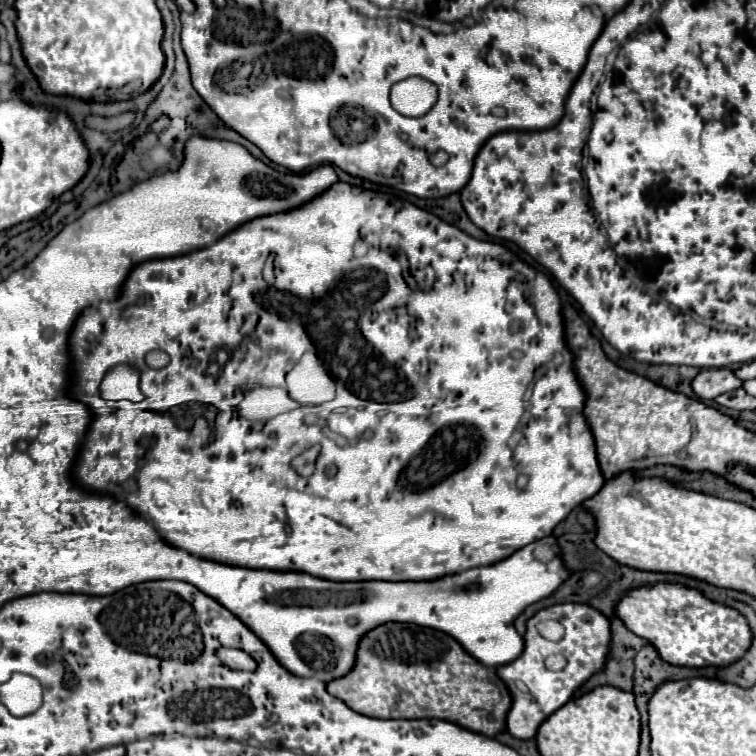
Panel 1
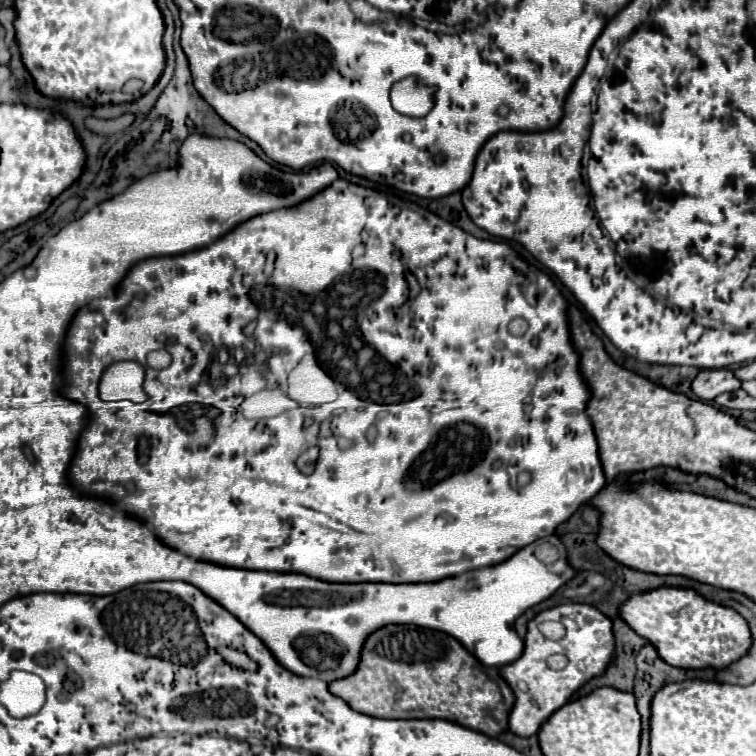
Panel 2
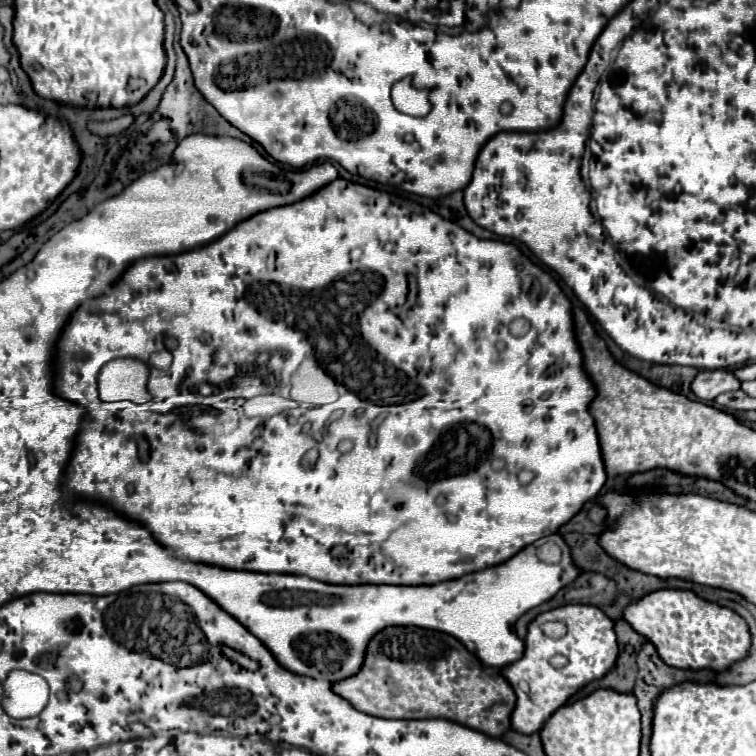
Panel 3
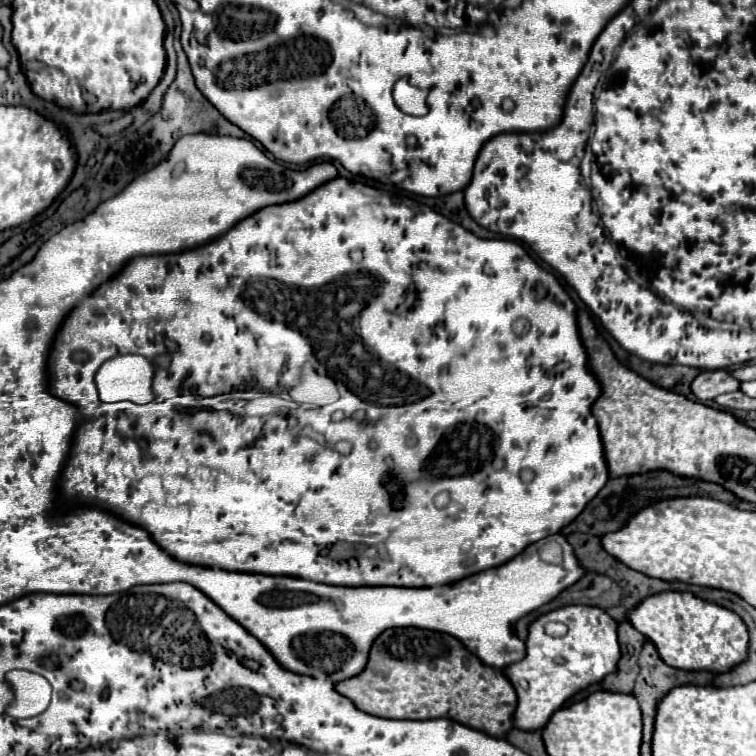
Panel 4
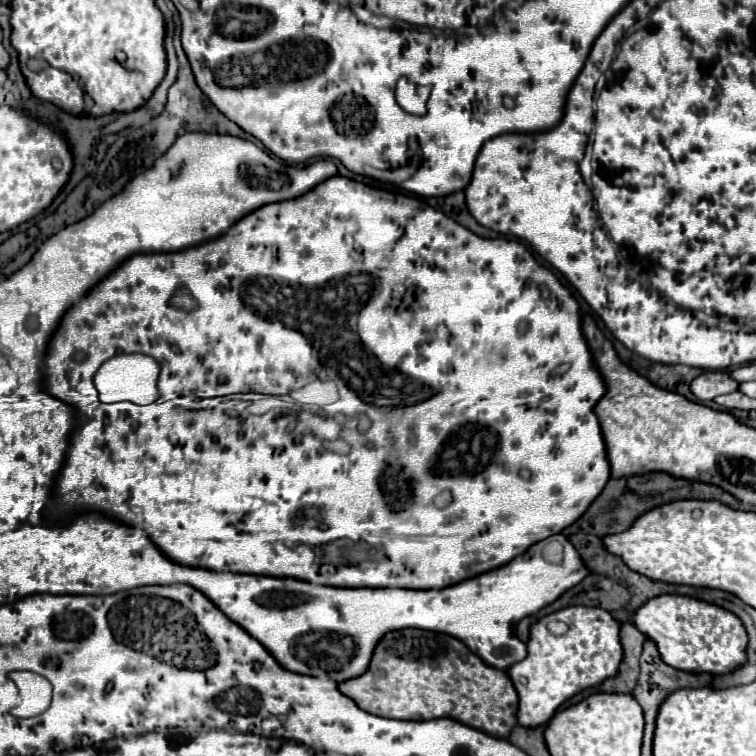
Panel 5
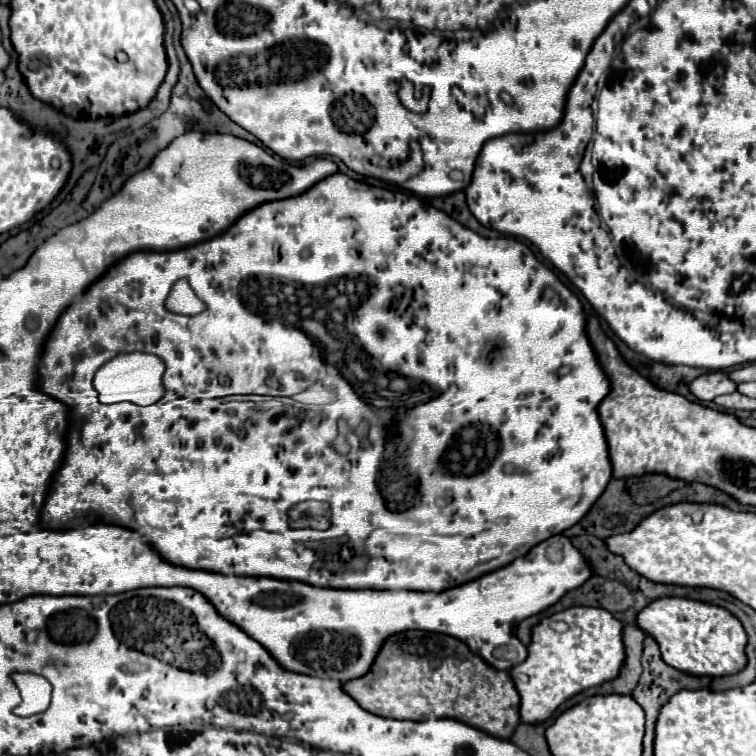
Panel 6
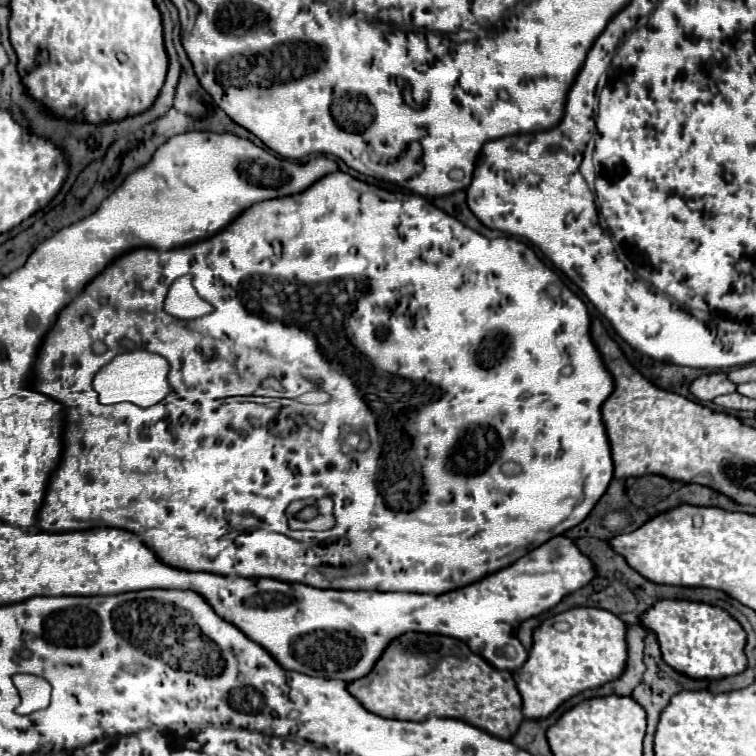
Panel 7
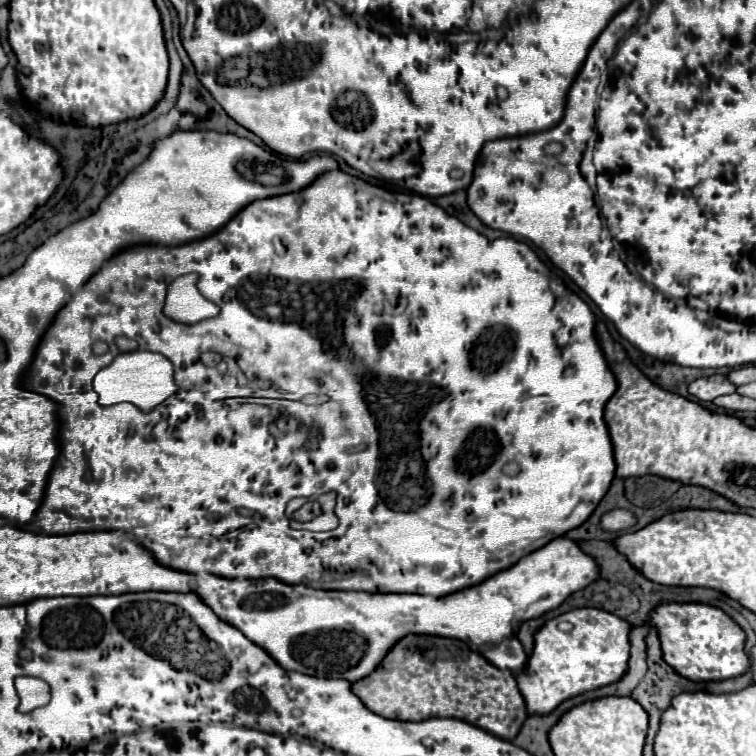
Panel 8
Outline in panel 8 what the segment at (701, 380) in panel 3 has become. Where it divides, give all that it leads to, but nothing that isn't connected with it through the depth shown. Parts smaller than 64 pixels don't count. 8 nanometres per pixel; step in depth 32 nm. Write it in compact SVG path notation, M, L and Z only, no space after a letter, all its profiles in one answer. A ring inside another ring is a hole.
M714 374L714 376L708 376L708 378L698 378L694 380L690 386L688 386L688 392L692 396L696 396L698 400L702 402L710 402L718 396L724 396L724 394L732 394L736 392L736 386L722 374Z

